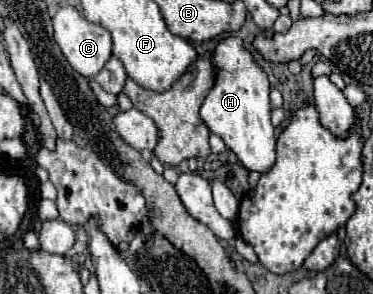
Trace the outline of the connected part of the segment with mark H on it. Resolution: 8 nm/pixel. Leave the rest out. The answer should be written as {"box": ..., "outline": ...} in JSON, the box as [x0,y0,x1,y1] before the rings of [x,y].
{"box":[201,38,275,174],"outline":[[[239,38],[221,40],[213,52],[213,64],[217,70],[215,86],[201,106],[201,118],[209,130],[223,138],[225,146],[235,152],[239,162],[249,172],[265,174],[275,164],[275,128],[271,124],[269,104],[269,80],[267,74],[255,64],[253,54],[243,48]]]}

